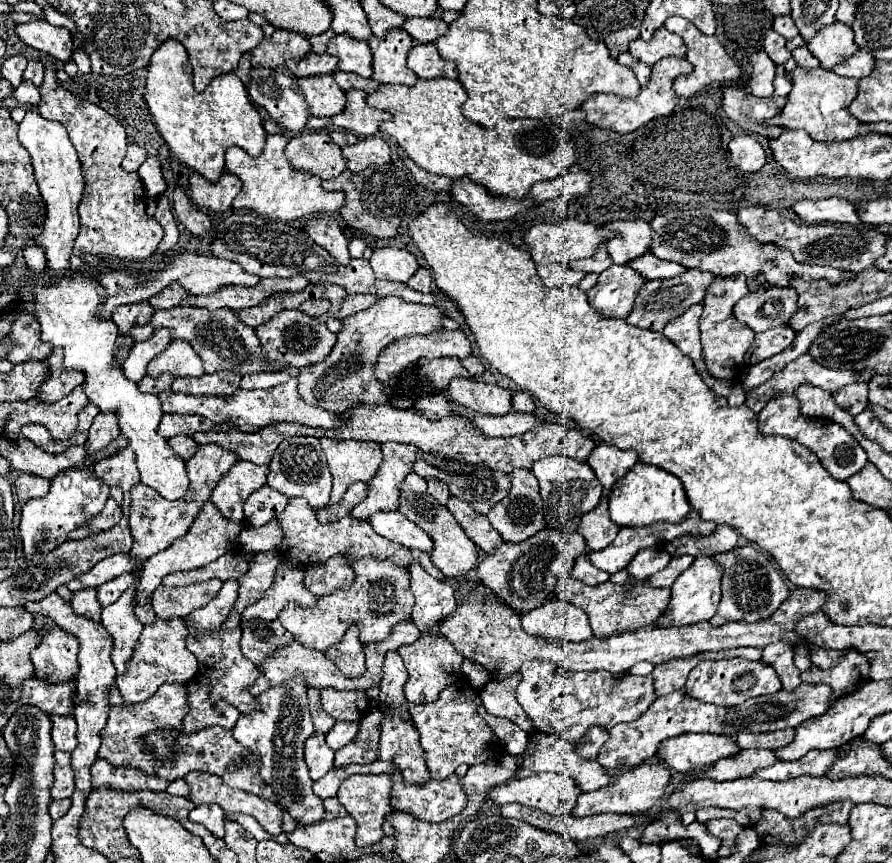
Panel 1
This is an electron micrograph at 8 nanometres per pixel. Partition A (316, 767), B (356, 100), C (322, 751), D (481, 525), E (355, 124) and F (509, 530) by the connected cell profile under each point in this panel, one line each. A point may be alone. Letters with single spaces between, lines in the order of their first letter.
A C
B E
D
F

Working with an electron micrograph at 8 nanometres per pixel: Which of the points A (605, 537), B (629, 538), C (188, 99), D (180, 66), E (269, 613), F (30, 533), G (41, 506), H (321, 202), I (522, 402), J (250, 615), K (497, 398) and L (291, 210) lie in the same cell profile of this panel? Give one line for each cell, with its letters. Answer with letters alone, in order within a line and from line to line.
A
B
C D
E J
F G
H L
I
K

